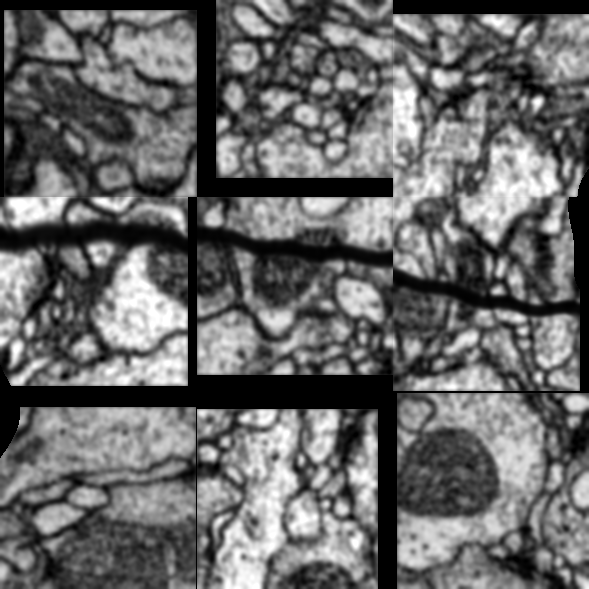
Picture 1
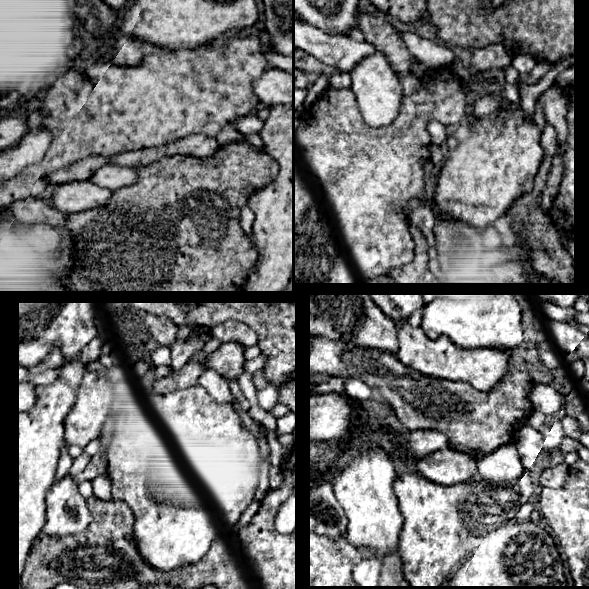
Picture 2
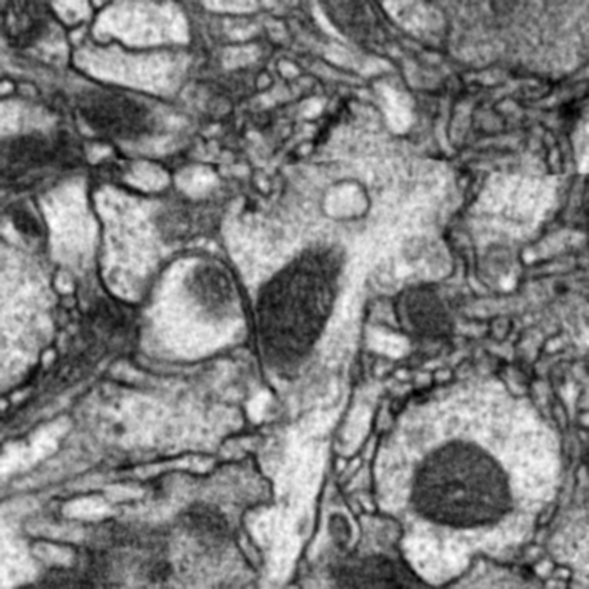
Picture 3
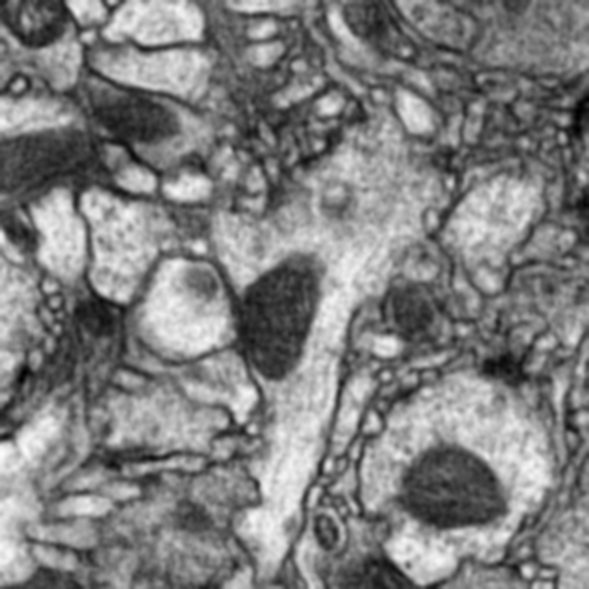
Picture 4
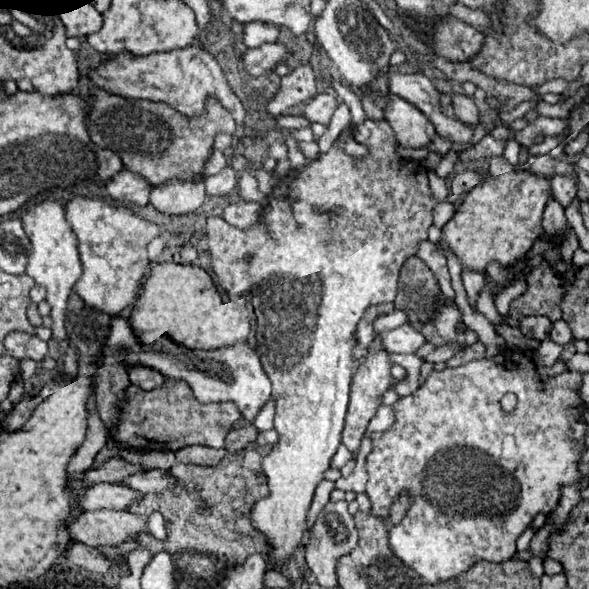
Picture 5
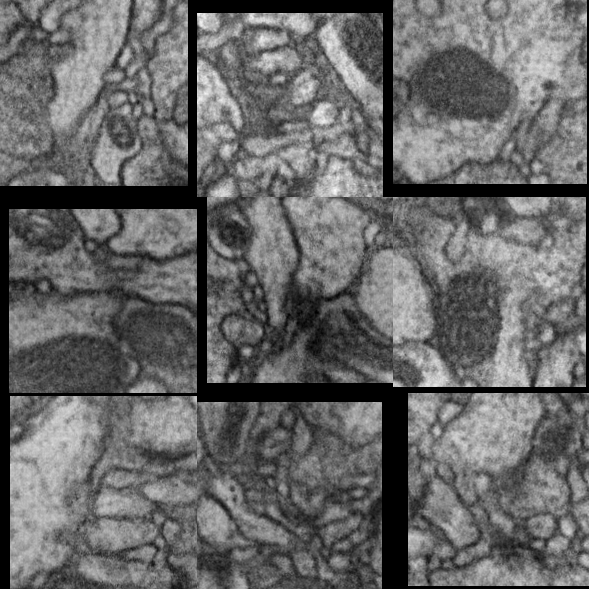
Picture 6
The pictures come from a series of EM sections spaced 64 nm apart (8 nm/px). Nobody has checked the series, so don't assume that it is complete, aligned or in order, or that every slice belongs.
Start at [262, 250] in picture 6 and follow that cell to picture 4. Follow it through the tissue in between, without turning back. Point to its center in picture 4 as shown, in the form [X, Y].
[61, 248]

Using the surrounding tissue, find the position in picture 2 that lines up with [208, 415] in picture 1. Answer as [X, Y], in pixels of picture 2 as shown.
[242, 92]

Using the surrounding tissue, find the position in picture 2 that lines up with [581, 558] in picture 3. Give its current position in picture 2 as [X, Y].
[272, 570]

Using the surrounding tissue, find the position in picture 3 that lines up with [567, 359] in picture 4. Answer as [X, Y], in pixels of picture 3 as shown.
[580, 359]

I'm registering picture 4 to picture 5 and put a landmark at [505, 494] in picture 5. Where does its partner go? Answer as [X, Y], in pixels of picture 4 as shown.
[495, 500]

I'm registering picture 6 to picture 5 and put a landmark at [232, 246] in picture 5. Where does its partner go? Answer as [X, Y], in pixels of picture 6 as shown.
[435, 234]

